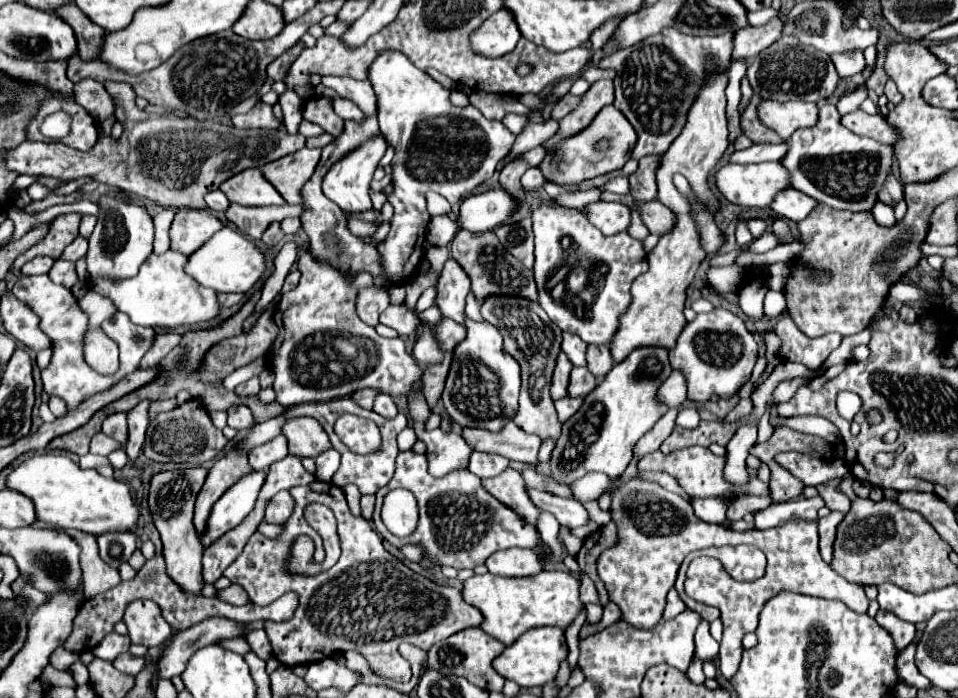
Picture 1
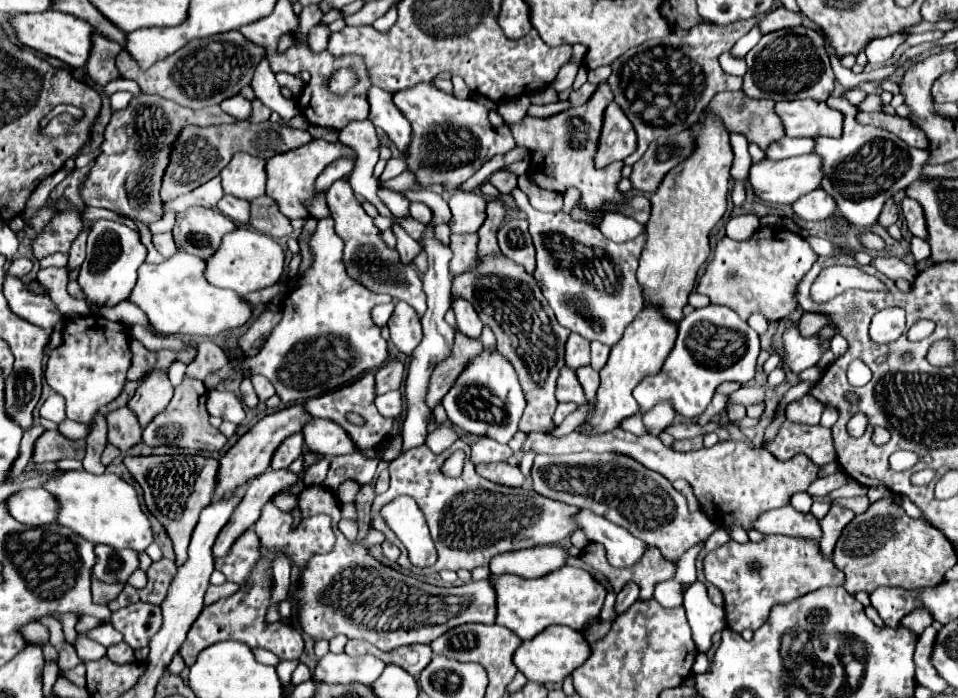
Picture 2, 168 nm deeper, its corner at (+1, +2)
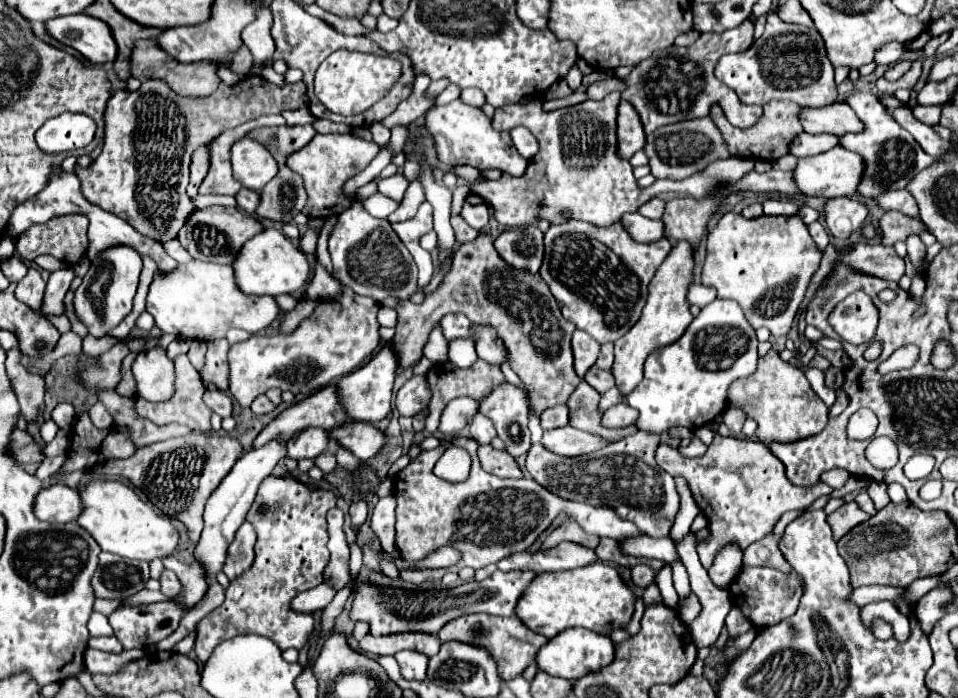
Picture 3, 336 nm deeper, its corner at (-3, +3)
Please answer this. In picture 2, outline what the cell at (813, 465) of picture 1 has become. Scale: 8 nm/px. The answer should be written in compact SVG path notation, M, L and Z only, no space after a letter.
M620 428L610 430L606 434L578 434L570 432L562 438L548 436L544 432L530 432L528 440L524 442L522 450L536 450L538 454L570 454L570 452L618 452L628 454L630 458L636 458L646 468L660 472L670 482L682 478L686 480L694 496L700 502L700 510L720 528L734 528L742 526L746 532L752 530L752 524L756 518L772 508L782 508L790 504L792 494L806 492L808 486L818 478L818 466L804 454L796 454L794 458L780 462L772 458L772 454L766 448L752 448L744 442L724 440L714 444L712 448L700 448L696 452L676 452L668 446L664 446L658 438L652 438L648 434L636 436L630 432L624 432Z

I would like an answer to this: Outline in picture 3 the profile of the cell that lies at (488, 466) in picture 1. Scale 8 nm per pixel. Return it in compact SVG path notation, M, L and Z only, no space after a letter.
M476 415L472 425L470 425L470 437L478 443L478 445L488 445L494 437L496 437L496 431L494 431L494 425L488 417L484 415Z

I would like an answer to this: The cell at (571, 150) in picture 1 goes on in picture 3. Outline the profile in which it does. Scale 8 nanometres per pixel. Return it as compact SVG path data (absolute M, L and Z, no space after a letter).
M624 99L618 105L618 131L616 133L618 133L618 157L630 159L646 143L640 117L636 109Z

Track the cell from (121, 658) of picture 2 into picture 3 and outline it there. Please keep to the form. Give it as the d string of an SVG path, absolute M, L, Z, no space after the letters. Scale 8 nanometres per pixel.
M92 637L88 641L88 647L108 651L108 653L122 653L124 651L124 647L120 645L120 641L116 637Z

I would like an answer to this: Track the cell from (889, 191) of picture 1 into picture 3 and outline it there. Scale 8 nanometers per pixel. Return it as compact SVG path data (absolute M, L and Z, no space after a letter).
M886 211L880 219L880 239L882 245L894 245L896 241L906 241L908 235L920 235L924 223L916 221L900 211Z

